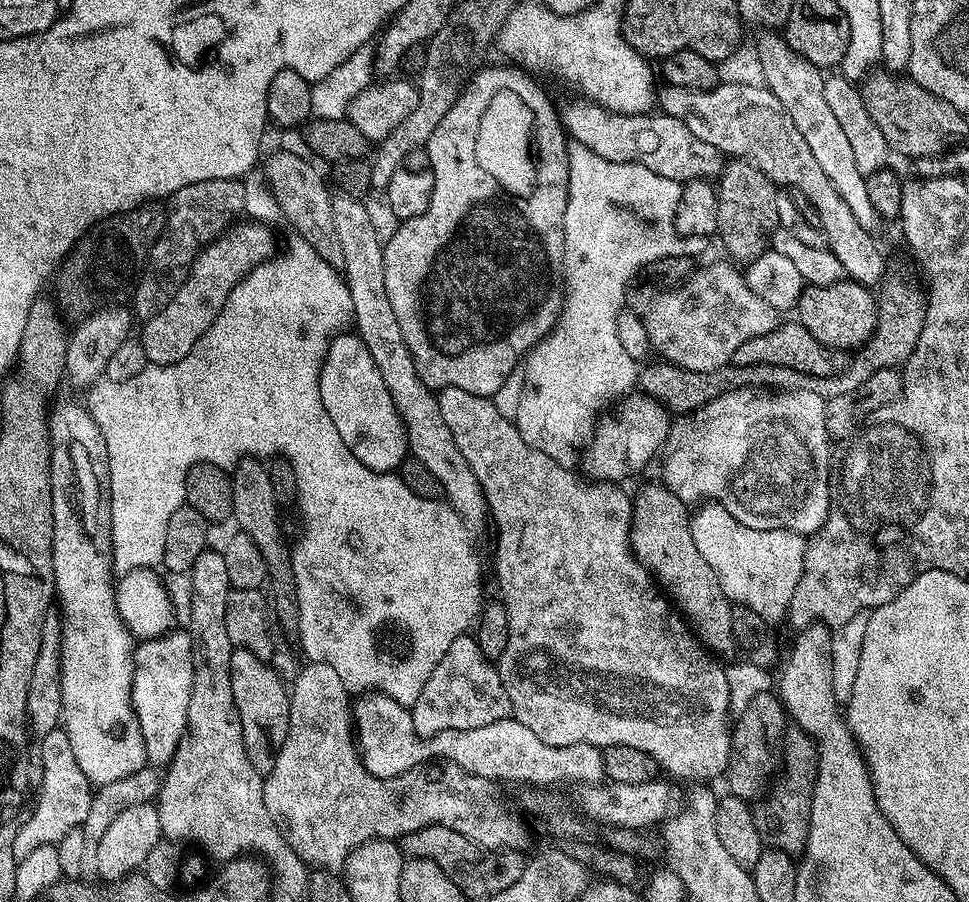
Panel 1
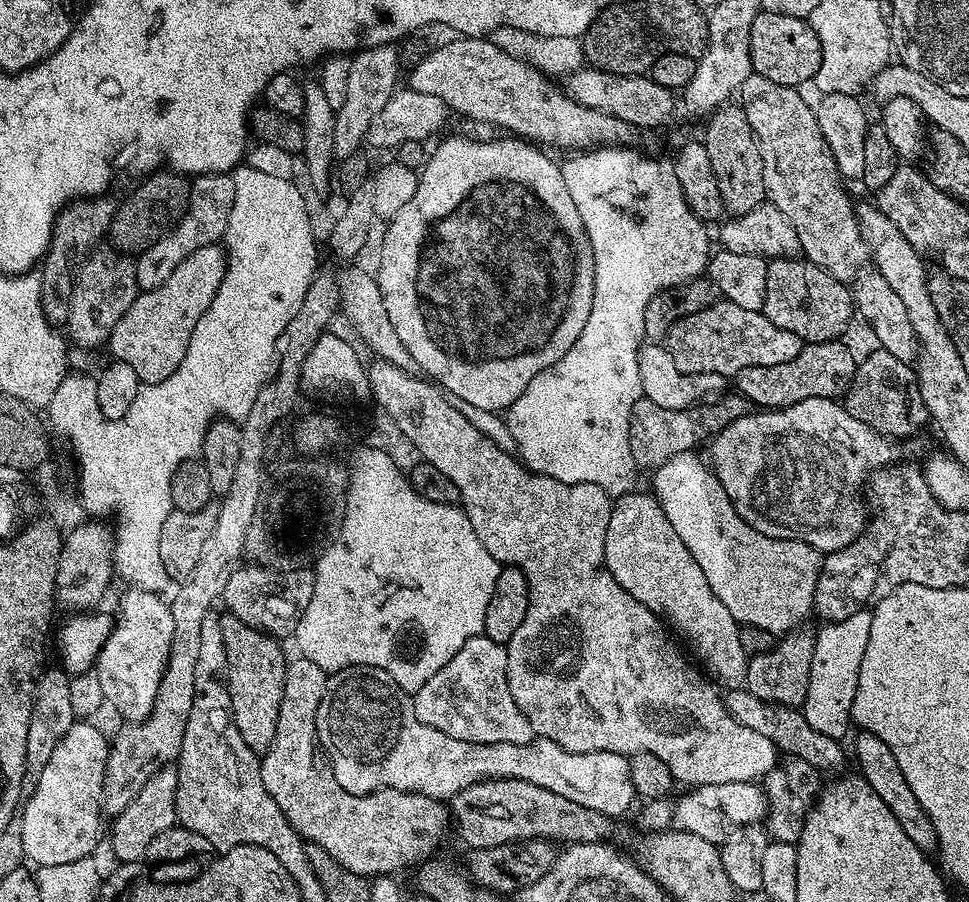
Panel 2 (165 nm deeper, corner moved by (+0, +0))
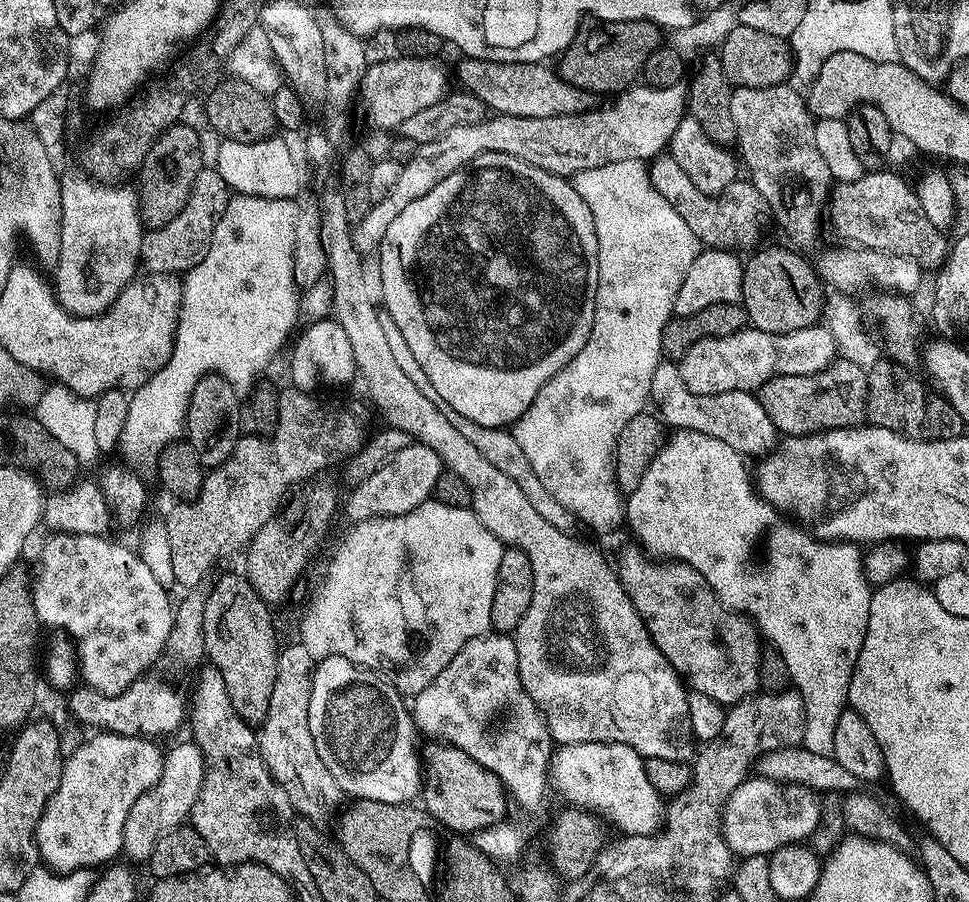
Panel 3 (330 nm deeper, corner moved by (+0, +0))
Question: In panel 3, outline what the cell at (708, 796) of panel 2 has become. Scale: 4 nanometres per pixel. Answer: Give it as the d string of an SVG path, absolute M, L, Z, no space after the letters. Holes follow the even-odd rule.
M749 778L742 781L726 802L724 837L737 857L768 856L782 846L811 838L819 826L821 803L821 797L816 792L801 784Z

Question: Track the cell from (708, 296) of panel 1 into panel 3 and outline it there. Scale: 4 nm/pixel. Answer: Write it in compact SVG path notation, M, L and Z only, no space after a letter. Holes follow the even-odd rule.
M813 326L793 332L763 332L754 327L738 334L699 340L678 362L682 382L694 395L718 395L727 391L755 393L772 376L814 374L831 367L838 351L830 328Z

